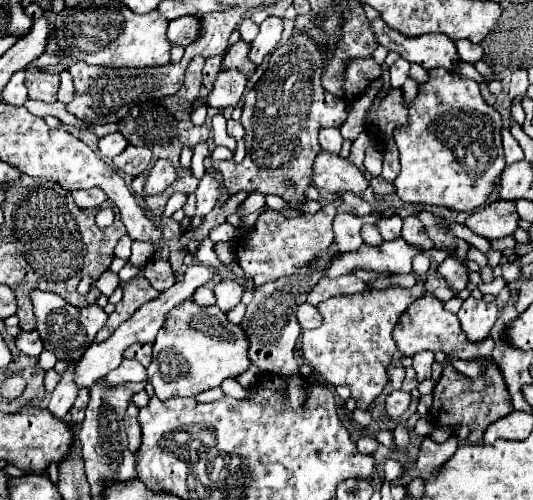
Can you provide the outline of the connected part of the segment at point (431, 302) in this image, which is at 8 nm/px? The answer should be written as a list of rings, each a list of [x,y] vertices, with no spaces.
[[[429,292],[421,298],[417,298],[411,308],[407,308],[407,312],[399,318],[395,330],[393,330],[393,340],[399,348],[399,352],[403,356],[415,356],[417,352],[423,350],[431,350],[431,352],[445,352],[451,358],[459,358],[459,360],[485,360],[489,358],[489,354],[493,352],[495,342],[491,338],[485,338],[483,342],[469,342],[459,326],[459,318],[451,312],[447,312],[443,308],[443,304],[431,296]]]

